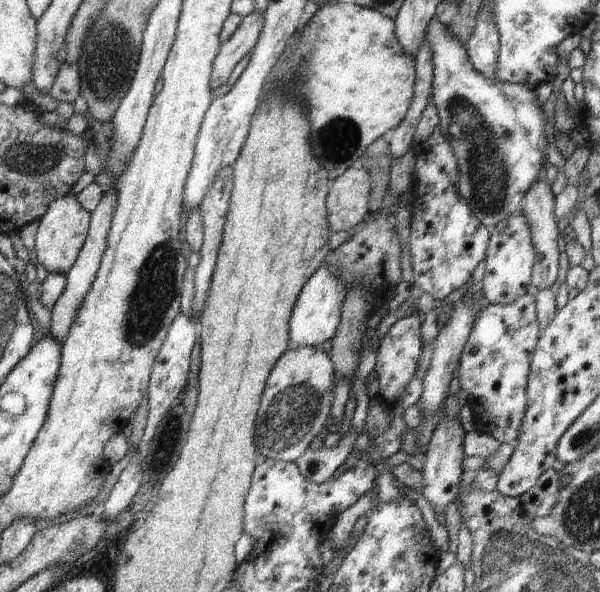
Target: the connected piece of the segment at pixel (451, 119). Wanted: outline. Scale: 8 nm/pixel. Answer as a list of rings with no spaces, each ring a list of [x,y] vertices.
[[[434,16],[425,32],[425,40],[429,42],[433,58],[431,98],[437,108],[441,133],[445,134],[457,160],[461,176],[459,193],[468,201],[472,214],[492,231],[520,210],[522,198],[537,180],[538,172],[543,166],[542,156],[551,140],[545,129],[547,116],[538,105],[532,88],[528,89],[520,83],[493,81],[478,72],[469,61],[465,44],[452,35],[448,27]]]

